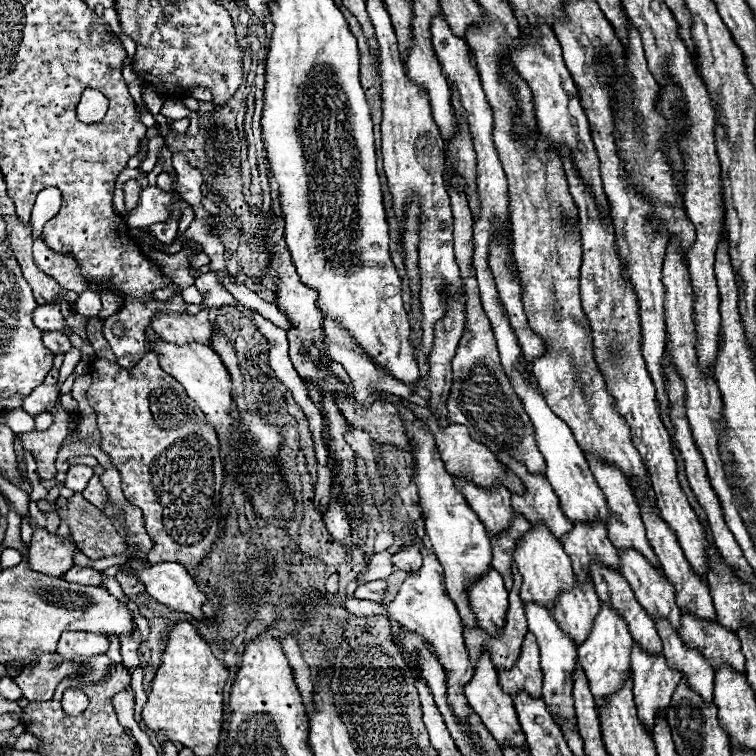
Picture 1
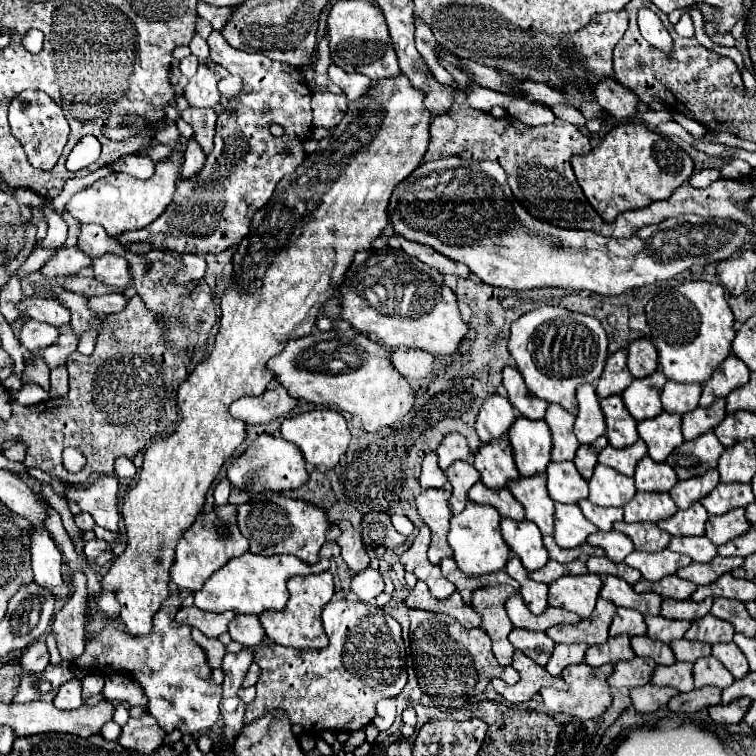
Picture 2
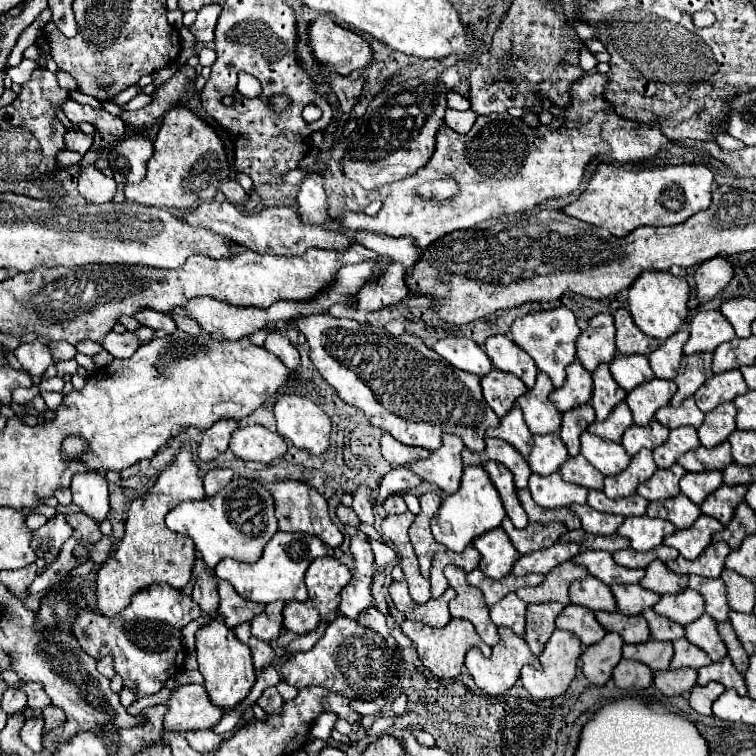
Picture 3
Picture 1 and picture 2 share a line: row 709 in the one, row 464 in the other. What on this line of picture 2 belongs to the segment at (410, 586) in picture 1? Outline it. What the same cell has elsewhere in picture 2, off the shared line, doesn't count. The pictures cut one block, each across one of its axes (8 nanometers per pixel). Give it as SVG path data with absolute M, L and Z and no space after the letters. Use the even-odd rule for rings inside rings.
M458 460L454 464L450 464L450 468L446 470L448 482L452 484L452 498L450 498L450 510L452 514L458 514L464 510L466 502L468 502L468 490L480 480L478 470L474 470L474 466L466 460Z

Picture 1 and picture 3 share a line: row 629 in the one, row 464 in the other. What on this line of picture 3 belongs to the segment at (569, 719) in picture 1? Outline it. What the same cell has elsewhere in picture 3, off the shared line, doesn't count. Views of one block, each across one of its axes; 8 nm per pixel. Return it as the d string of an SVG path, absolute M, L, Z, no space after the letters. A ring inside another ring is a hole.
M534 434L534 446L528 454L528 466L532 472L540 476L548 476L560 468L560 464L568 458L566 446L560 442L556 434Z

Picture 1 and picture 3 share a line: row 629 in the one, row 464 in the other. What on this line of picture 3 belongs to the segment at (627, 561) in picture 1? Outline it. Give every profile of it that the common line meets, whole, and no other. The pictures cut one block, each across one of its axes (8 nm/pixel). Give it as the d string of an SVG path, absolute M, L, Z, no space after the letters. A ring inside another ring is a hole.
M674 464L670 470L656 470L650 482L642 482L642 486L638 486L638 494L650 502L676 496L680 492L680 476L684 474L686 470L680 464Z

